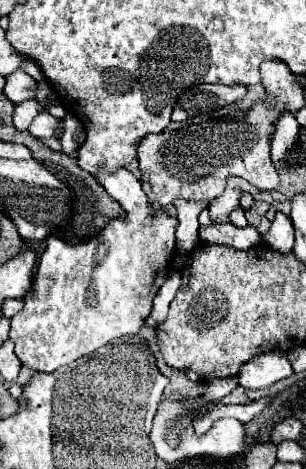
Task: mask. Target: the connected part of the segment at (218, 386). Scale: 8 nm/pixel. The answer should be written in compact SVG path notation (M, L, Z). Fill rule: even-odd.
M231 376L231 378L221 378L221 380L211 380L211 382L207 384L205 394L203 394L201 398L203 398L203 400L207 400L207 402L213 402L213 400L223 398L223 396L225 396L225 394L229 394L231 390L235 390L237 386L239 386L237 376Z

